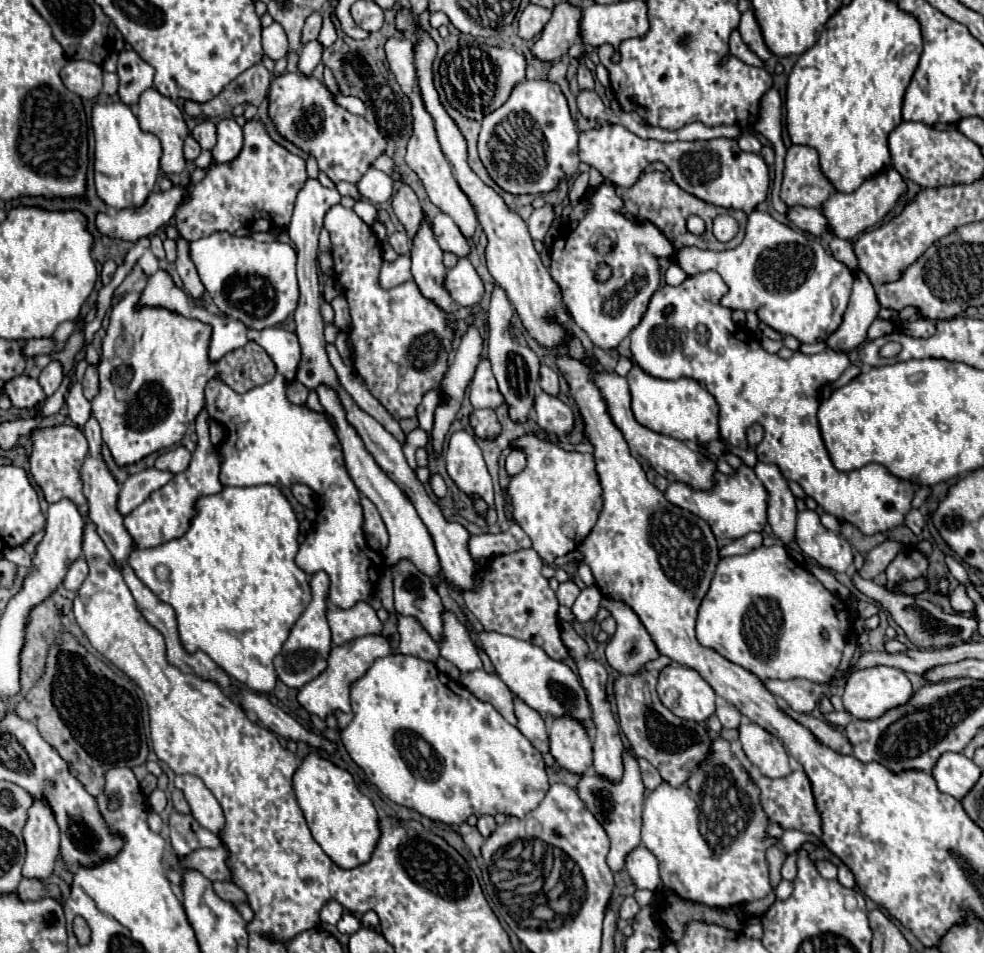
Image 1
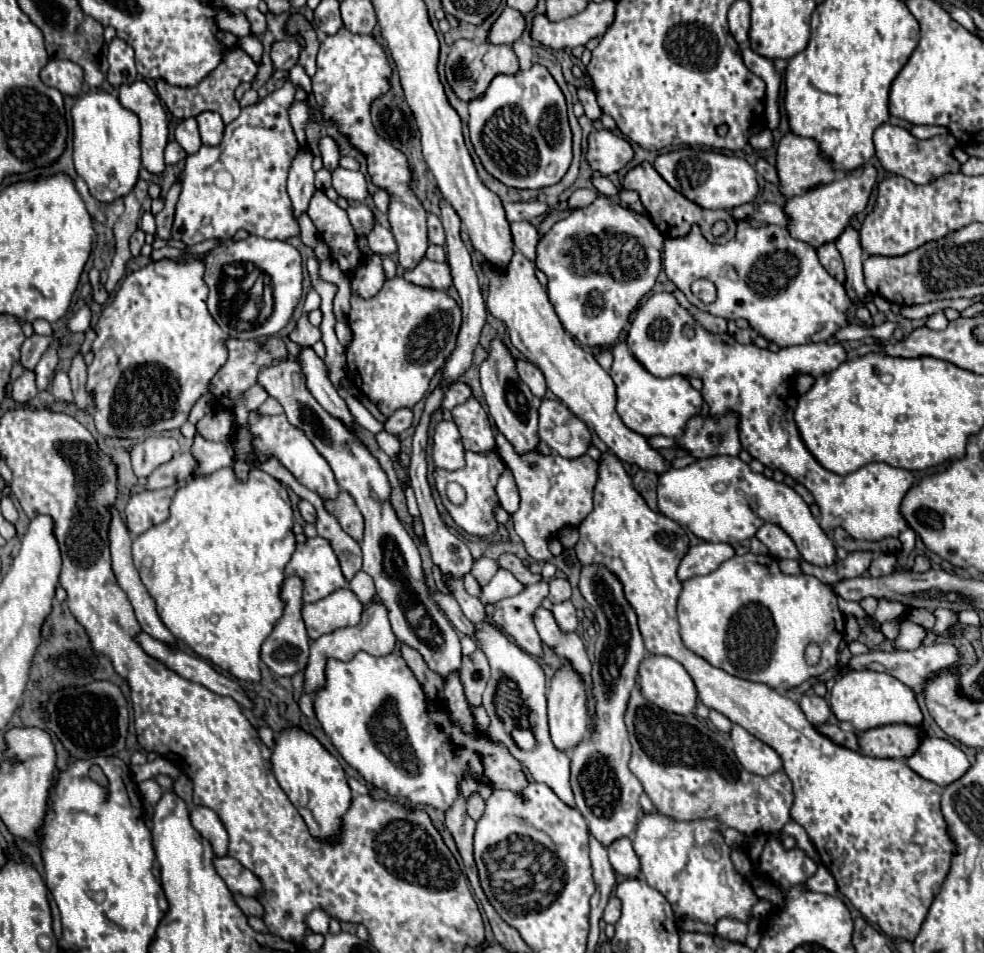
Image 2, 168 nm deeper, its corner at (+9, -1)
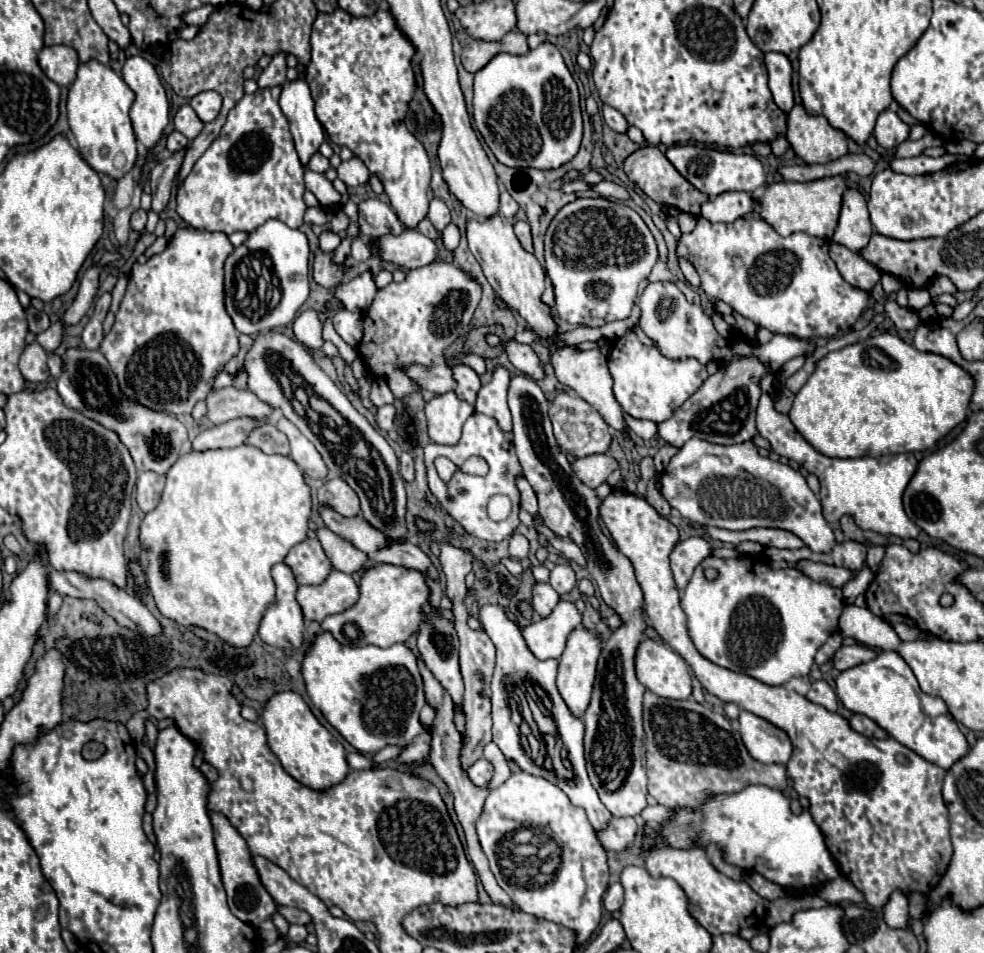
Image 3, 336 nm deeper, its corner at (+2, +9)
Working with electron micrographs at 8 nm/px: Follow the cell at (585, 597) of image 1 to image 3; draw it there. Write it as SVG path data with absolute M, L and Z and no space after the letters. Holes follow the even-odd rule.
M558 602L558 606L538 622L530 622L528 626L522 626L520 632L524 636L524 642L528 650L538 660L548 658L560 658L566 646L568 634L582 622L580 612L572 602Z

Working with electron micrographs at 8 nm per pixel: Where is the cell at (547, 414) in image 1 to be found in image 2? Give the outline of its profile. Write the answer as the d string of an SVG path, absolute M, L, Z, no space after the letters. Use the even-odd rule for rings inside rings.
M543 400L539 406L539 438L565 458L583 456L591 444L591 434L573 412L559 400Z

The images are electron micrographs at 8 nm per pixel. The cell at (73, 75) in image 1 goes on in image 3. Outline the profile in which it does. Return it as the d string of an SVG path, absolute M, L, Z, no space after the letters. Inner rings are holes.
M44 46L38 52L38 64L42 72L58 86L70 86L76 78L76 68L80 64L76 50L70 46Z

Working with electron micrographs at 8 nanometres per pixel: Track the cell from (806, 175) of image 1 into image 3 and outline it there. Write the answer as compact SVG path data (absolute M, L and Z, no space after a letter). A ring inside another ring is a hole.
M802 104L788 112L788 142L792 150L808 164L826 164L848 152L848 138L842 130L832 128L824 116L814 116Z

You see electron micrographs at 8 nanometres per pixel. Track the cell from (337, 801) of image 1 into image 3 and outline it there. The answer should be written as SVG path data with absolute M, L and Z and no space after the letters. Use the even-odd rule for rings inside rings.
M276 692L268 698L266 706L260 712L260 720L266 730L268 746L284 766L284 770L296 778L300 784L324 790L342 782L348 774L348 762L344 746L316 720L308 704L296 692Z

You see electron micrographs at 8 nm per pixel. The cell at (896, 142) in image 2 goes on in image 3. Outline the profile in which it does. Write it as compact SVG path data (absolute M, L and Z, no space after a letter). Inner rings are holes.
M884 110L874 126L874 138L882 148L894 150L898 144L902 144L908 138L910 128L898 118L898 114Z

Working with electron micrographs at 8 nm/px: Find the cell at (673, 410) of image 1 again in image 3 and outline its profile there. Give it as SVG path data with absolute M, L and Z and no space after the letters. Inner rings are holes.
M634 332L614 342L612 352L608 354L608 368L614 380L614 398L622 410L632 418L652 420L656 424L670 418L672 410L688 400L702 386L704 378L708 378L706 366L696 358L670 360L662 356L658 348L644 346Z

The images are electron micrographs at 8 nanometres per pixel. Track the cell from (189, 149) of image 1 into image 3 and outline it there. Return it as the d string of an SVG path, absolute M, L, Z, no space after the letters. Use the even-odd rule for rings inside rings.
M170 132L168 134L168 144L166 144L166 148L170 150L170 152L176 152L176 150L182 150L182 148L186 148L188 146L188 138L184 138L184 134L180 134L180 132Z

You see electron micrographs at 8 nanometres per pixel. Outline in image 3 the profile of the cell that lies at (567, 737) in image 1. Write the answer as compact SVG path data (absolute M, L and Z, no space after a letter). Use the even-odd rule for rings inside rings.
M578 626L570 632L568 642L566 642L566 650L560 656L558 690L560 690L562 698L568 702L568 708L572 710L572 714L576 714L576 716L580 716L588 708L592 684L594 684L594 676L596 676L596 662L600 656L600 644L602 644L600 634L584 628L584 626Z

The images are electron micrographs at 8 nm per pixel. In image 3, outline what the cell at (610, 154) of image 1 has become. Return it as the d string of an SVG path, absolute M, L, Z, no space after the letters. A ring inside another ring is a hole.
M672 146L666 150L666 158L674 164L674 168L700 192L704 192L708 198L716 198L722 192L730 190L742 190L742 192L754 192L760 186L766 184L766 174L760 164L760 160L752 154L734 154L734 152L718 152L708 148L696 148L696 146Z

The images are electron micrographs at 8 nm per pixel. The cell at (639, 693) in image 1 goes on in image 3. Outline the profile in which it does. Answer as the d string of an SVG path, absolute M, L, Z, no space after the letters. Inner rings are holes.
M646 690L644 730L648 736L648 794L666 808L688 806L688 802L696 802L704 790L740 790L740 786L748 784L764 784L778 790L786 788L786 768L782 764L756 762L732 722L698 704L694 698L668 700Z

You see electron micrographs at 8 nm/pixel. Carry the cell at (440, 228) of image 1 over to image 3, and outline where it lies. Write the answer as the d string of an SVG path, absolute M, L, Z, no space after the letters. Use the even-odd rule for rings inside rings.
M434 198L434 200L430 202L428 218L430 218L430 222L434 224L434 228L436 228L438 232L442 232L442 230L450 224L450 210L446 208L446 204L444 204L442 200Z

